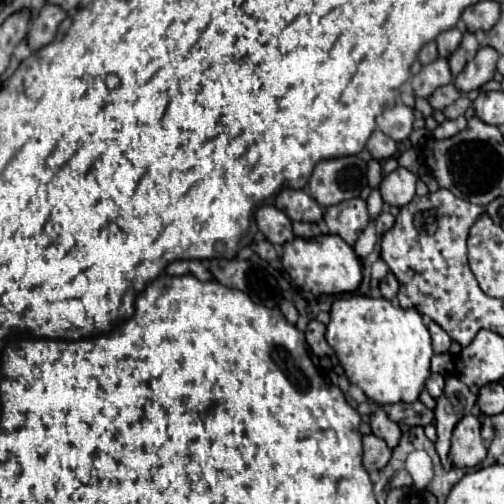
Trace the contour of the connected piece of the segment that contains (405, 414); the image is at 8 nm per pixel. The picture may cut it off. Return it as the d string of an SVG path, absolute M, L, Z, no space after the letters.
M420 401L414 403L396 403L387 408L389 418L396 423L409 427L426 426L434 420L433 410L428 409Z

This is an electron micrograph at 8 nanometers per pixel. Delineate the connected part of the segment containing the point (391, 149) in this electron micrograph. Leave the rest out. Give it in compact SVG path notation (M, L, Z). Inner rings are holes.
M375 130L371 134L369 142L367 142L367 150L371 152L371 156L375 160L387 160L387 158L393 158L397 154L397 144L389 136L385 136L379 130Z

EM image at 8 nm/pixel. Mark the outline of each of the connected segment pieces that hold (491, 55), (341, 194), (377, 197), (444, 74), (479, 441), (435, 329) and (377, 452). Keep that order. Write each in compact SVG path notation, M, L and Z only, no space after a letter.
M491 46L479 48L473 62L469 62L465 66L465 70L455 78L455 86L461 92L471 92L471 90L481 88L485 82L489 82L493 78L497 58L499 58L499 54Z
M357 156L319 162L309 178L311 196L323 206L357 198L367 188L367 164Z
M371 190L371 194L369 194L369 198L367 198L367 206L369 206L369 216L375 220L381 212L383 212L383 206L385 206L385 202L383 202L383 198L381 198L381 194L379 194L379 190Z
M439 58L427 66L421 68L421 72L417 76L413 76L411 80L411 88L413 88L413 96L419 98L429 98L439 86L445 86L453 80L449 64L445 58Z
M475 414L463 416L451 438L449 458L459 468L473 468L487 456L485 440L481 438L481 422Z
M433 320L427 324L427 328L429 328L431 338L433 338L433 350L435 350L435 354L445 354L445 352L449 352L449 346L451 346L449 334L447 334L439 324L435 324Z
M373 434L363 436L363 466L367 472L385 468L389 458L391 458L391 450L385 442L381 442L381 438Z

